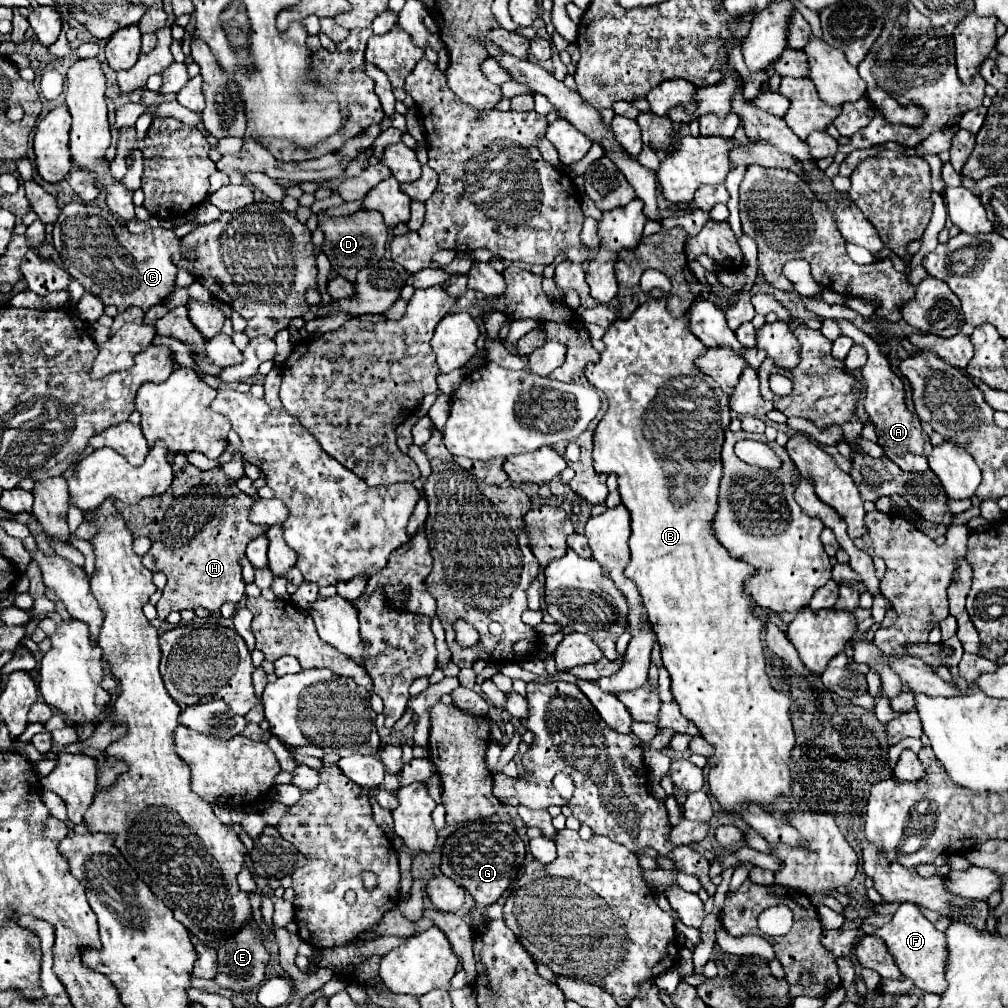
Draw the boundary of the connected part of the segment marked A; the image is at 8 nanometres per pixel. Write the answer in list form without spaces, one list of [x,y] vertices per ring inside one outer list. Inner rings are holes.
[[[836,320],[842,334],[850,336],[856,344],[864,346],[868,352],[868,362],[862,366],[862,378],[866,382],[866,398],[864,398],[864,406],[866,412],[870,416],[870,420],[876,426],[878,432],[878,444],[884,448],[886,456],[896,462],[902,470],[908,472],[920,472],[920,470],[928,470],[928,454],[932,452],[932,444],[928,434],[922,430],[920,418],[912,412],[908,412],[906,404],[904,404],[904,384],[902,380],[892,372],[888,358],[880,352],[878,342],[874,342],[868,334],[864,334],[862,330],[858,330],[852,322],[848,320]]]

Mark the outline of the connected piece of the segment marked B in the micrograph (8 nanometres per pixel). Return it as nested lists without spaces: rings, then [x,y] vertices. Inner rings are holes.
[[[648,298],[642,306],[638,306],[630,318],[618,318],[610,324],[610,328],[604,334],[604,344],[606,350],[600,354],[600,360],[596,364],[588,364],[586,366],[586,378],[588,382],[602,390],[608,398],[608,410],[604,414],[604,418],[598,422],[596,432],[594,432],[594,470],[598,474],[616,474],[618,476],[618,490],[622,496],[622,504],[628,508],[630,518],[632,518],[632,536],[630,536],[630,562],[626,566],[626,576],[630,580],[634,580],[634,584],[638,586],[642,598],[644,598],[644,606],[648,610],[648,620],[652,622],[652,628],[658,636],[660,648],[662,648],[662,662],[664,668],[670,674],[672,680],[672,696],[674,700],[680,704],[680,712],[692,720],[698,730],[700,736],[714,746],[714,754],[708,758],[708,790],[710,794],[718,800],[718,804],[724,810],[740,810],[742,804],[760,804],[760,806],[770,806],[772,800],[786,800],[790,798],[790,790],[792,790],[792,774],[790,774],[790,750],[794,748],[794,730],[792,730],[792,722],[790,722],[790,706],[792,700],[774,690],[770,684],[770,676],[766,674],[766,658],[764,658],[764,644],[760,640],[760,634],[764,630],[764,616],[756,616],[756,608],[752,596],[744,590],[744,582],[748,576],[756,574],[756,568],[748,566],[748,562],[732,558],[728,554],[728,550],[724,550],[724,546],[720,546],[718,538],[712,534],[712,522],[716,516],[716,506],[718,506],[718,488],[720,488],[720,478],[722,478],[722,444],[724,444],[724,428],[728,428],[730,424],[730,406],[728,406],[728,396],[720,390],[720,386],[716,386],[716,382],[708,376],[704,376],[704,372],[700,372],[694,366],[694,360],[708,350],[690,330],[688,326],[688,318],[674,318],[670,316],[670,312],[666,310],[666,300],[656,300],[656,298]],[[672,490],[690,490],[690,500],[680,504],[672,498]]]

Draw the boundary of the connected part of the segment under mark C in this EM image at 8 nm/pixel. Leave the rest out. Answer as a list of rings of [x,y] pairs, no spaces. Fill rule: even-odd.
[[[72,202],[66,204],[54,224],[54,246],[60,254],[64,270],[78,280],[86,292],[94,294],[102,300],[102,304],[114,304],[118,312],[124,312],[130,306],[138,306],[148,310],[150,306],[162,304],[176,288],[176,264],[172,262],[172,254],[180,250],[180,238],[174,230],[168,228],[150,228],[142,234],[130,234],[122,222],[116,222],[114,214],[108,208],[94,204]]]

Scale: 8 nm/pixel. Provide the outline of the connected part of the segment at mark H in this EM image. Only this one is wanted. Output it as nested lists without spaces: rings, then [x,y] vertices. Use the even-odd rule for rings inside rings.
[[[180,452],[174,456],[172,468],[174,480],[164,494],[142,498],[138,506],[116,500],[116,508],[124,510],[120,510],[120,514],[132,536],[148,536],[152,540],[148,568],[152,572],[162,572],[168,578],[156,606],[160,620],[174,610],[180,612],[202,606],[210,612],[218,612],[224,602],[238,604],[244,596],[240,560],[246,556],[248,542],[268,532],[268,526],[250,522],[248,514],[254,498],[238,490],[238,480],[228,478],[222,472],[222,466],[204,472],[188,462],[186,452]]]

